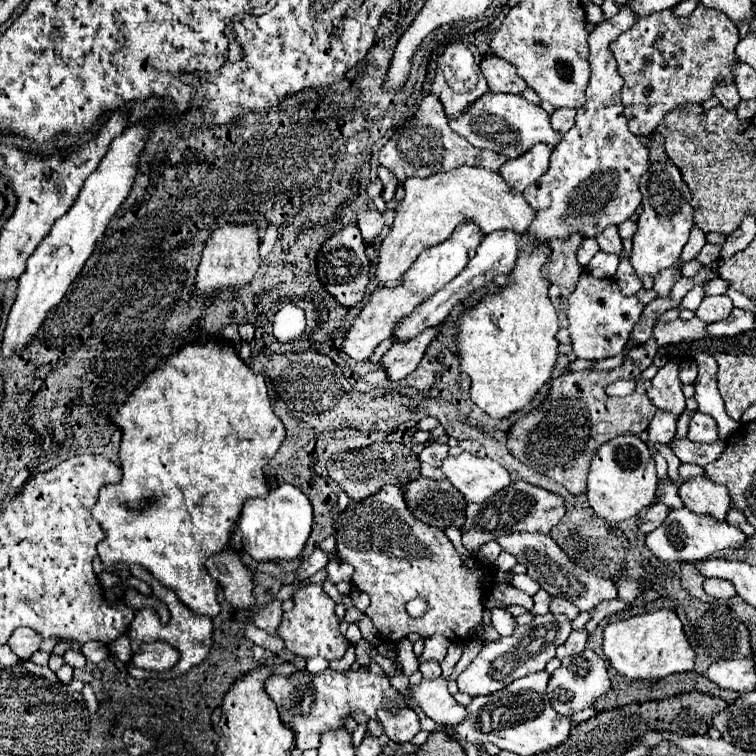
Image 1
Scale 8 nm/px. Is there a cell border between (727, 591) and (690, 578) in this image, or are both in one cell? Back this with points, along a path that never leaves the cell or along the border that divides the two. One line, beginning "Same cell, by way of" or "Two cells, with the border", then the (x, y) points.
Two cells, with the border (705, 578), (703, 583), (703, 589), (706, 591), (706, 594), (709, 595)

